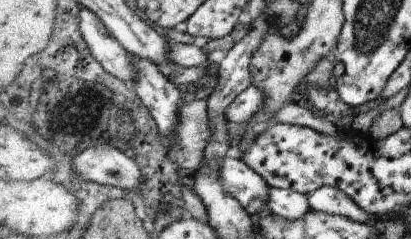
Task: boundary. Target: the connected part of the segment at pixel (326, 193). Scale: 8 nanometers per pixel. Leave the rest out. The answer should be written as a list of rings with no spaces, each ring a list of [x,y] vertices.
[[[324,185],[324,187],[308,193],[308,199],[310,199],[311,208],[316,212],[346,215],[361,223],[368,223],[372,219],[371,213],[360,208],[352,197],[348,197],[340,189],[331,186]]]

